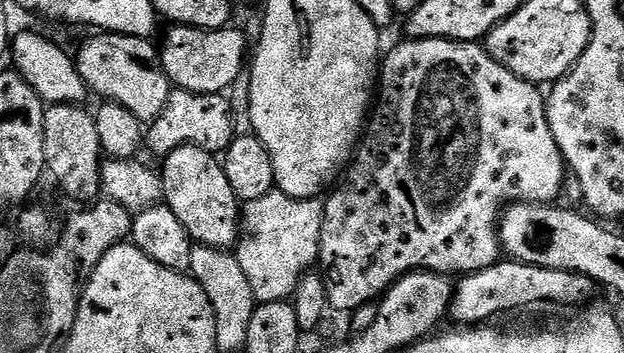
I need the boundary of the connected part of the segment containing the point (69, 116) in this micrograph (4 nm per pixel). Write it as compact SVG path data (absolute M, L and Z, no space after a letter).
M77 104L50 105L44 115L44 155L46 156L47 172L57 179L63 191L70 198L78 201L76 203L93 202L101 194L102 148L91 112L86 113Z

